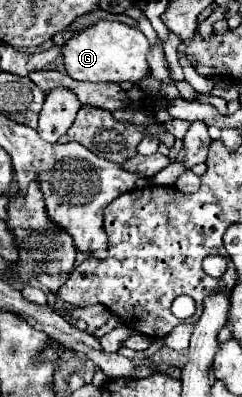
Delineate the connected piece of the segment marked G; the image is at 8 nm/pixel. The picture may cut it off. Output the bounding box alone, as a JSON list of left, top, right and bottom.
[63,22,151,84]

